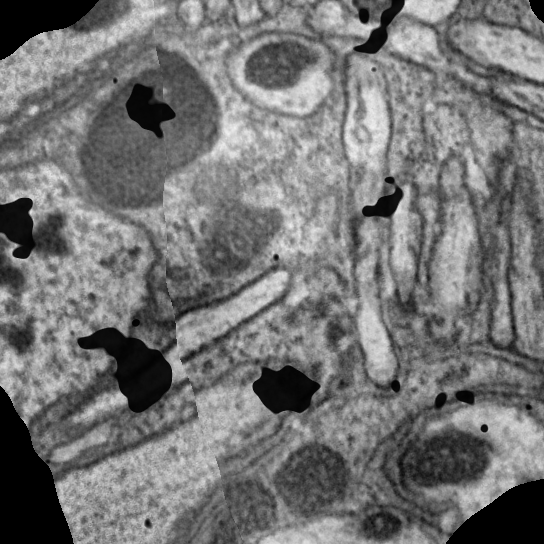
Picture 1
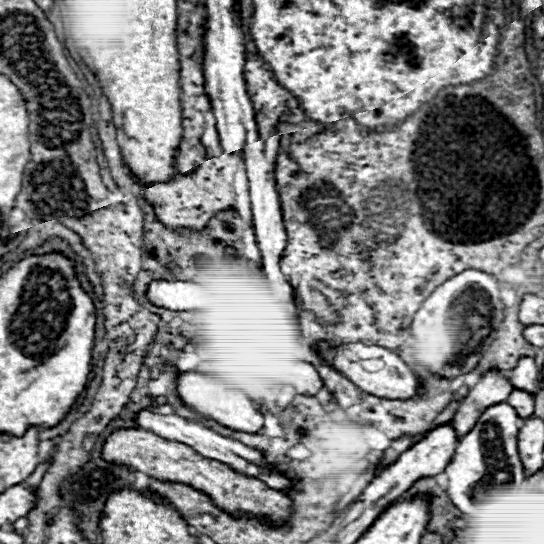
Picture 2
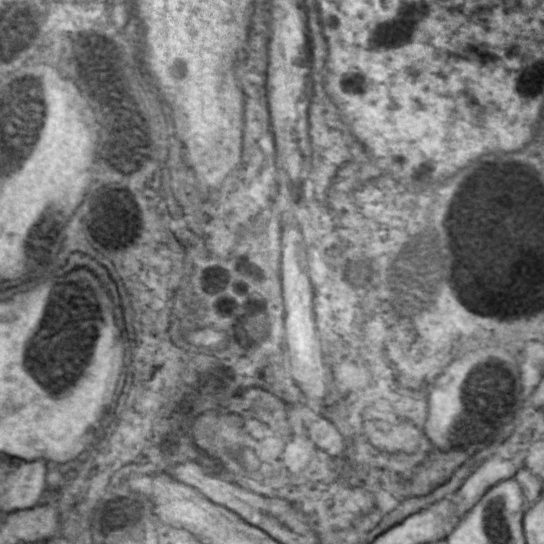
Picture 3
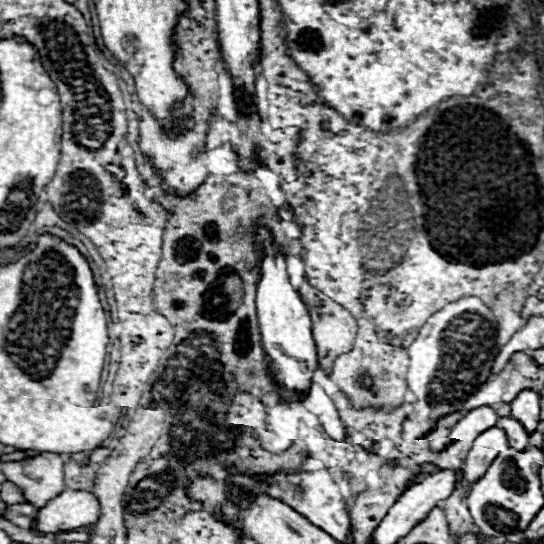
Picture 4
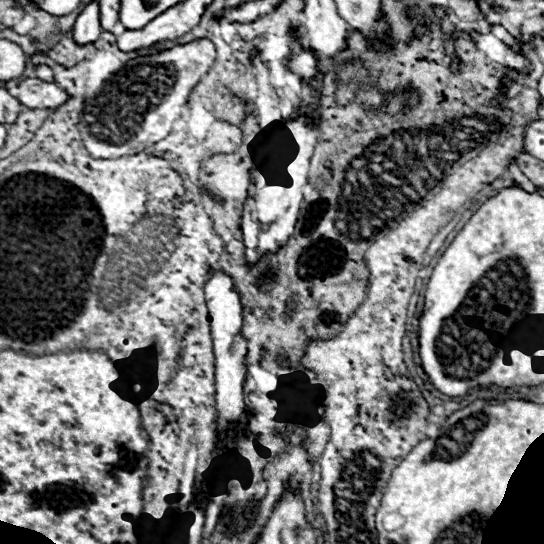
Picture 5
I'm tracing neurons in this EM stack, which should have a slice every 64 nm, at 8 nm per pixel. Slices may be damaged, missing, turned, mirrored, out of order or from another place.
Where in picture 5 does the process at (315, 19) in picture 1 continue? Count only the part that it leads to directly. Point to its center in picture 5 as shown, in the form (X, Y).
(172, 23)

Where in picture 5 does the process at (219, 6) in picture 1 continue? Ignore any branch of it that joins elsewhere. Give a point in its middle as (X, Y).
(5, 105)

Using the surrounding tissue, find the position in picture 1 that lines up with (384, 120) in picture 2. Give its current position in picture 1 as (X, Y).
(136, 241)

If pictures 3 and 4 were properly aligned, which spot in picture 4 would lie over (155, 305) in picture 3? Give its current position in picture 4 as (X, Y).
(128, 280)

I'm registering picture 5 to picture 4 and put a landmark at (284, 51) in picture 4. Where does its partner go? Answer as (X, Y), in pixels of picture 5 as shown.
(159, 461)

